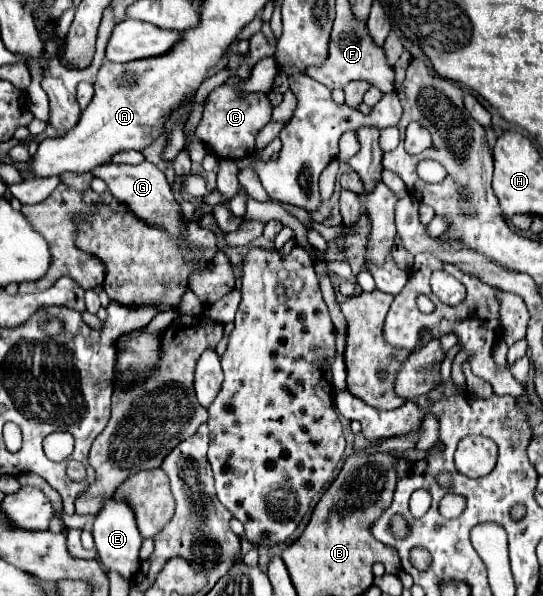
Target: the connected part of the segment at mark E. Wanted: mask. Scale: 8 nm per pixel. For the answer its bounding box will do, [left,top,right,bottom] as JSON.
[92,495,142,579]

